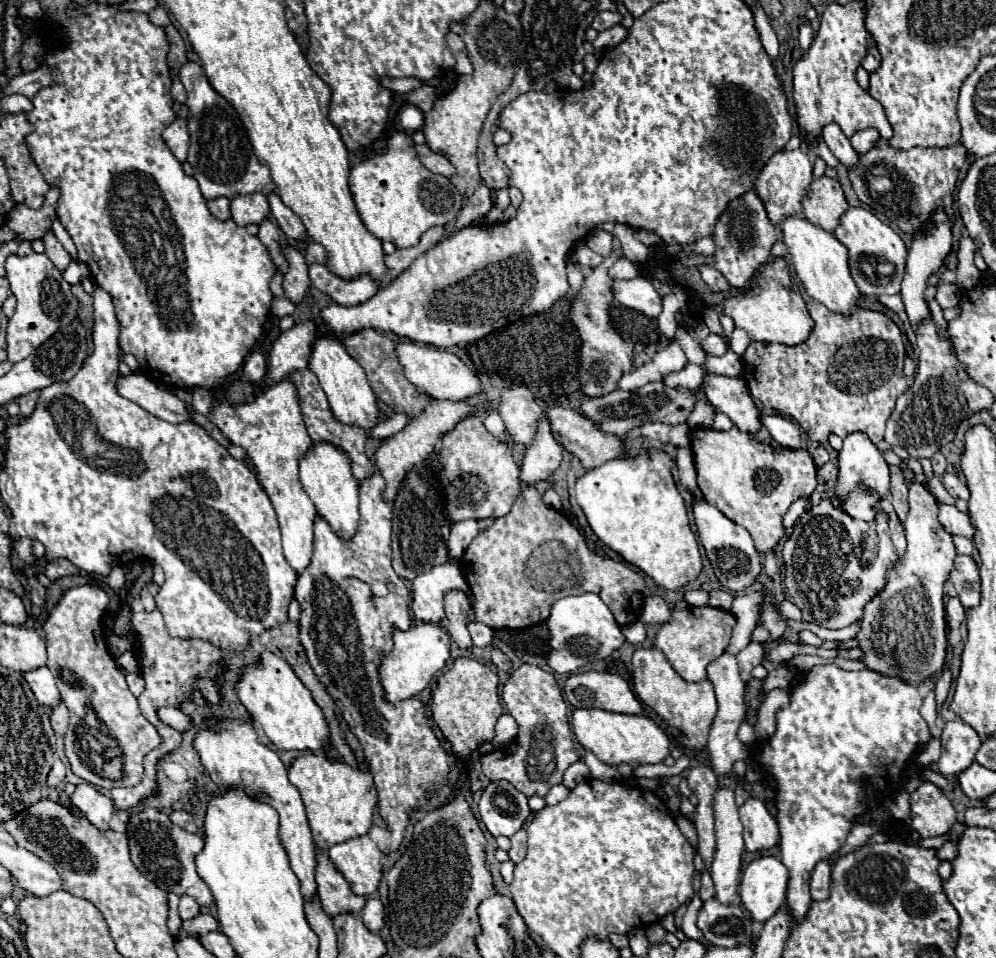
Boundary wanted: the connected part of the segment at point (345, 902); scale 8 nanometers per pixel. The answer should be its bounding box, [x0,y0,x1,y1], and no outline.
[317,855,365,917]

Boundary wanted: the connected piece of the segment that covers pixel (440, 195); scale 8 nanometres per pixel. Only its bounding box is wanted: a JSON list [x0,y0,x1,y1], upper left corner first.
[349,131,463,247]

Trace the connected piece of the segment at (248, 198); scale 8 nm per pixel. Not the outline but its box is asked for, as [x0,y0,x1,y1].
[231,193,269,225]

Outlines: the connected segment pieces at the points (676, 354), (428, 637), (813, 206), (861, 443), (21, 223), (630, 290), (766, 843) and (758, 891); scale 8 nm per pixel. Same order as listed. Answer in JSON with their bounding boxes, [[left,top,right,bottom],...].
[[619,341,687,391],[379,623,449,701],[801,177,849,231],[835,433,889,521],[7,187,59,239],[613,277,661,317],[739,797,779,851],[739,857,789,923]]

